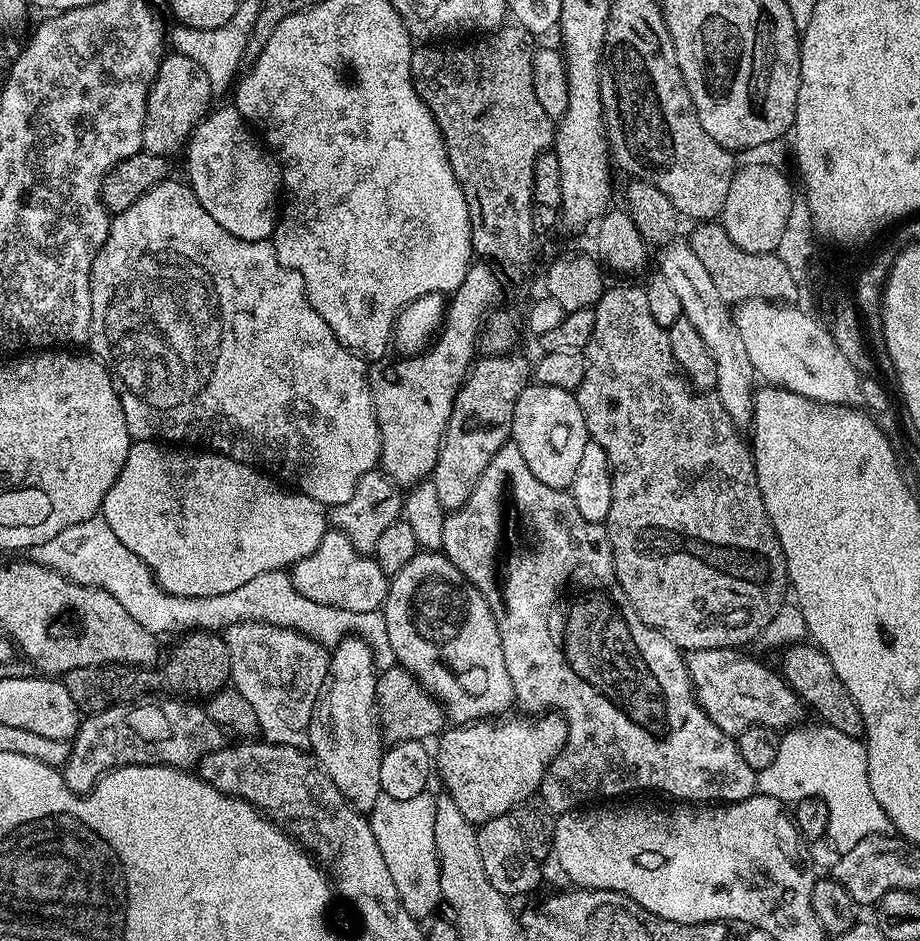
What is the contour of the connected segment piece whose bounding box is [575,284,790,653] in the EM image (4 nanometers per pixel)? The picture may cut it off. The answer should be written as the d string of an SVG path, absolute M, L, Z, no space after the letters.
M616 284L605 287L603 294L600 296L599 302L594 305L594 334L590 334L590 342L584 348L584 357L586 358L586 374L582 378L582 382L576 388L576 401L582 410L582 418L586 422L586 430L588 431L591 443L602 446L602 450L606 450L606 458L608 465L612 468L612 497L610 498L610 514L606 521L608 529L608 541L612 547L612 561L616 567L616 577L622 586L622 590L626 594L626 598L630 602L630 606L634 606L634 610L638 614L638 618L642 618L642 622L646 626L650 626L654 630L658 630L662 635L670 641L673 646L683 650L685 653L693 652L694 650L706 650L707 648L735 648L739 649L740 644L748 644L752 639L756 640L762 632L770 625L770 620L778 614L778 610L786 603L786 593L789 591L790 585L788 583L788 567L784 561L782 554L782 546L778 542L778 534L774 530L774 526L770 522L770 518L766 514L766 506L762 502L762 490L758 490L758 478L756 477L756 464L752 460L751 447L740 437L741 431L736 426L735 422L731 420L730 414L726 414L725 407L719 402L715 394L708 390L693 390L687 379L679 378L675 380L674 377L668 376L665 380L660 380L660 372L677 371L676 363L674 362L674 354L670 354L670 338L668 337L668 329L658 326L658 322L654 322L654 314L650 314L650 306L646 302L646 294L641 285L636 284Z

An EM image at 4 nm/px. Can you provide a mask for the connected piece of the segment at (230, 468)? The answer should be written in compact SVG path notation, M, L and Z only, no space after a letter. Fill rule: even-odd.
M138 440L133 443L122 466L122 474L118 474L114 486L110 486L110 494L106 494L102 518L110 526L110 530L114 530L115 536L122 541L122 546L126 546L126 550L134 550L134 554L138 554L138 558L146 562L160 588L175 596L230 594L230 590L238 590L238 586L250 582L250 578L255 578L257 574L266 574L270 570L291 569L293 564L297 564L299 560L318 550L322 538L330 530L330 516L325 505L319 504L305 492L293 490L277 482L261 469L252 468L248 464L233 460L231 456L221 456L220 453L211 450L181 450L179 447L154 440Z

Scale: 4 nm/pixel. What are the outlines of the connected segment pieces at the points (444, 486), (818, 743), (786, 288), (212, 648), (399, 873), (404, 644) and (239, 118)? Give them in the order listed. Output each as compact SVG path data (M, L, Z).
M520 354L484 356L469 368L464 383L456 392L444 445L440 448L438 462L430 477L438 493L438 502L442 502L445 510L458 509L468 501L470 494L474 494L474 486L478 486L478 478L482 478L482 472L486 466L490 466L494 454L498 454L498 450L509 443L514 402L518 402L518 394L526 390L528 383L530 364Z
M793 726L780 736L778 754L774 754L774 762L770 762L770 766L756 773L759 795L785 802L795 802L811 796L824 800L827 806L827 839L832 842L837 853L849 852L862 838L887 833L891 829L891 820L882 810L882 806L878 806L878 798L874 798L873 790L870 789L868 749L865 741L827 726L804 727Z
M700 222L693 228L696 229L692 232L690 243L694 254L698 254L702 266L710 270L710 278L714 278L718 294L722 294L729 306L741 304L743 300L795 301L798 287L790 278L789 267L775 252L747 252L742 250L742 246L734 246L720 222Z
M197 630L181 635L177 640L180 641L173 646L168 661L166 656L159 666L103 664L100 668L79 668L63 673L62 682L66 690L70 690L70 698L74 698L81 713L91 714L106 710L111 704L127 704L130 698L144 698L149 694L211 698L231 681L230 650L223 635Z
M427 791L414 798L390 798L381 794L374 802L370 813L370 823L374 838L378 838L378 850L386 858L386 866L398 886L398 898L411 916L431 917L436 907L441 907L440 859L436 857L434 838L435 799Z
M421 550L417 552L414 558L410 558L410 562L406 562L406 566L402 566L402 570L398 570L398 574L391 577L388 585L388 596L384 599L382 611L386 618L386 634L390 634L390 647L394 649L397 665L410 670L416 676L416 679L420 681L420 685L431 696L440 701L449 721L456 724L471 724L477 720L499 717L511 709L508 707L513 707L512 683L510 682L510 674L506 670L506 654L502 650L502 638L498 634L498 626L494 614L490 610L486 598L481 594L479 587L471 584L462 574L462 570L458 570L458 566L454 566L454 562L448 559L443 551Z
M234 106L218 108L209 111L188 138L187 183L198 198L198 202L202 202L202 210L206 210L206 214L210 214L210 218L214 218L214 222L218 222L222 230L230 230L234 238L243 240L268 240L276 229L277 220L280 219L284 169L280 167L279 159L261 143L257 133L238 109Z

